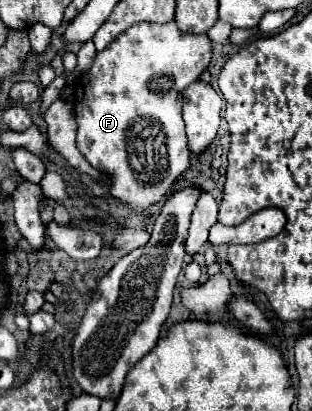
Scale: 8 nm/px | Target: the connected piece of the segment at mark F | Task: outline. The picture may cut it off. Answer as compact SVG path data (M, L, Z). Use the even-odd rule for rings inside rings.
M175 21L165 23L165 25L157 25L157 23L139 23L133 25L131 29L127 29L125 33L121 33L107 49L99 51L95 55L93 67L79 75L81 79L77 79L77 103L75 103L75 119L77 119L77 149L81 151L81 155L99 171L111 175L111 195L115 199L119 199L121 203L129 205L133 211L145 211L147 207L151 207L153 203L163 203L167 199L167 191L173 187L173 183L191 167L191 151L187 149L187 137L185 137L185 123L181 119L181 105L183 105L183 89L187 85L191 85L193 81L199 79L199 75L209 67L211 63L211 41L207 35L187 35L181 33L175 25Z

